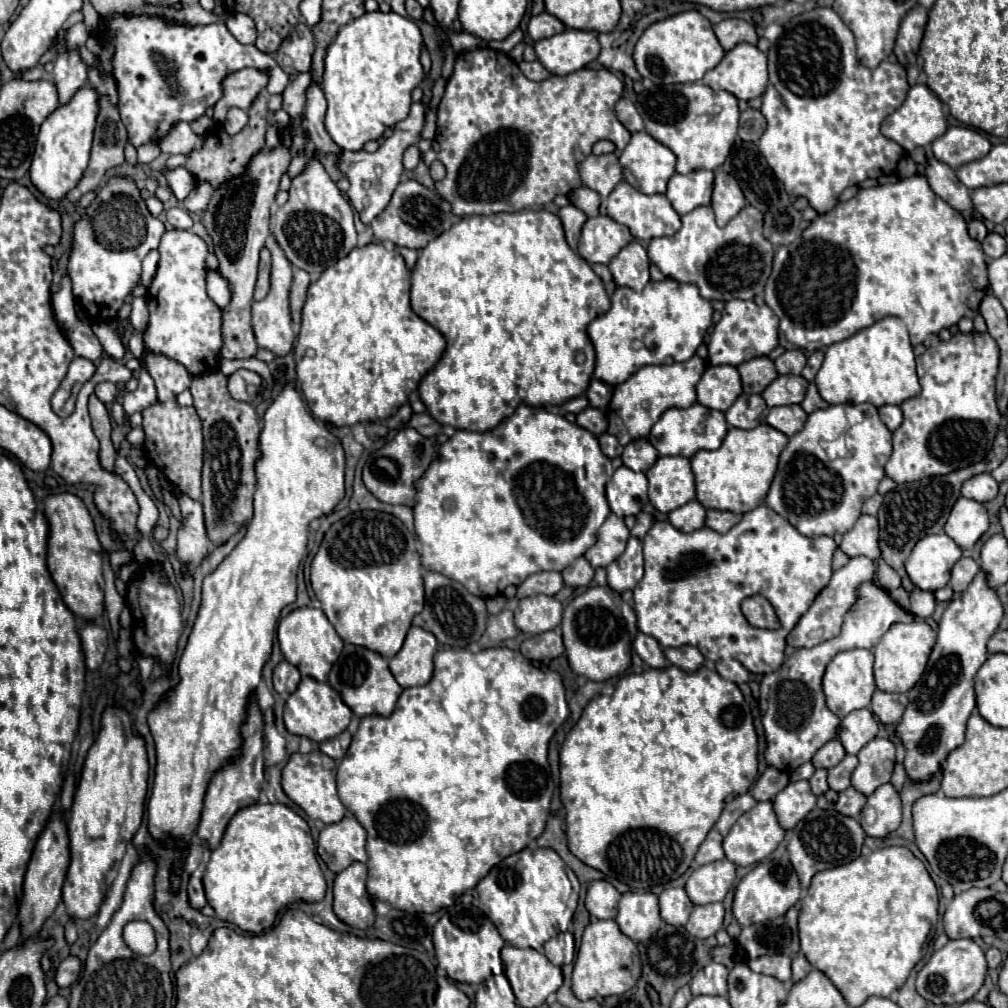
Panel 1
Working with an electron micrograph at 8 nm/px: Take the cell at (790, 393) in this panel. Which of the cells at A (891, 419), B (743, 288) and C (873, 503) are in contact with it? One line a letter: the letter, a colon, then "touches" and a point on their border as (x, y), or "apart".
A: apart
B: apart
C: apart

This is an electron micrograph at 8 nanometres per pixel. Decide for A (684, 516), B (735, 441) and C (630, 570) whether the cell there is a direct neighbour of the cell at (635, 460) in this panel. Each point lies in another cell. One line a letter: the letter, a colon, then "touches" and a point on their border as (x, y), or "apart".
A: apart
B: apart
C: apart

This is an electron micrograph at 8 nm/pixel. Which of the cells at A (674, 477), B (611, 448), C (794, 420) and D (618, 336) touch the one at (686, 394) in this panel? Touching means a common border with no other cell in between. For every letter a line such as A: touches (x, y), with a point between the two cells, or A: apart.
A: apart
B: touches (614, 436)
C: apart
D: touches (653, 365)

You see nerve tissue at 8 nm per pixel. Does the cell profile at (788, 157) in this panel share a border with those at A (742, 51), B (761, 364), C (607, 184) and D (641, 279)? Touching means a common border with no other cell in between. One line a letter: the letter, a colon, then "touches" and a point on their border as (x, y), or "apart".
A: touches (768, 75)
B: apart
C: apart
D: apart

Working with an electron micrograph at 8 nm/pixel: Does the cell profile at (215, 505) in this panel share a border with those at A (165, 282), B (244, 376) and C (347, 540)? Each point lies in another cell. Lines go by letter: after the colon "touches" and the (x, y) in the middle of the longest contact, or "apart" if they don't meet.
A: touches (205, 373)
B: touches (232, 396)
C: apart

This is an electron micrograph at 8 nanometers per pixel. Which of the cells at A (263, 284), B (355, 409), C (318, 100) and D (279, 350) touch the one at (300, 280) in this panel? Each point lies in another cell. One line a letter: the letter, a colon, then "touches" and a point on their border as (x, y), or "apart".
A: apart
B: touches (303, 305)
C: apart
D: touches (288, 301)

